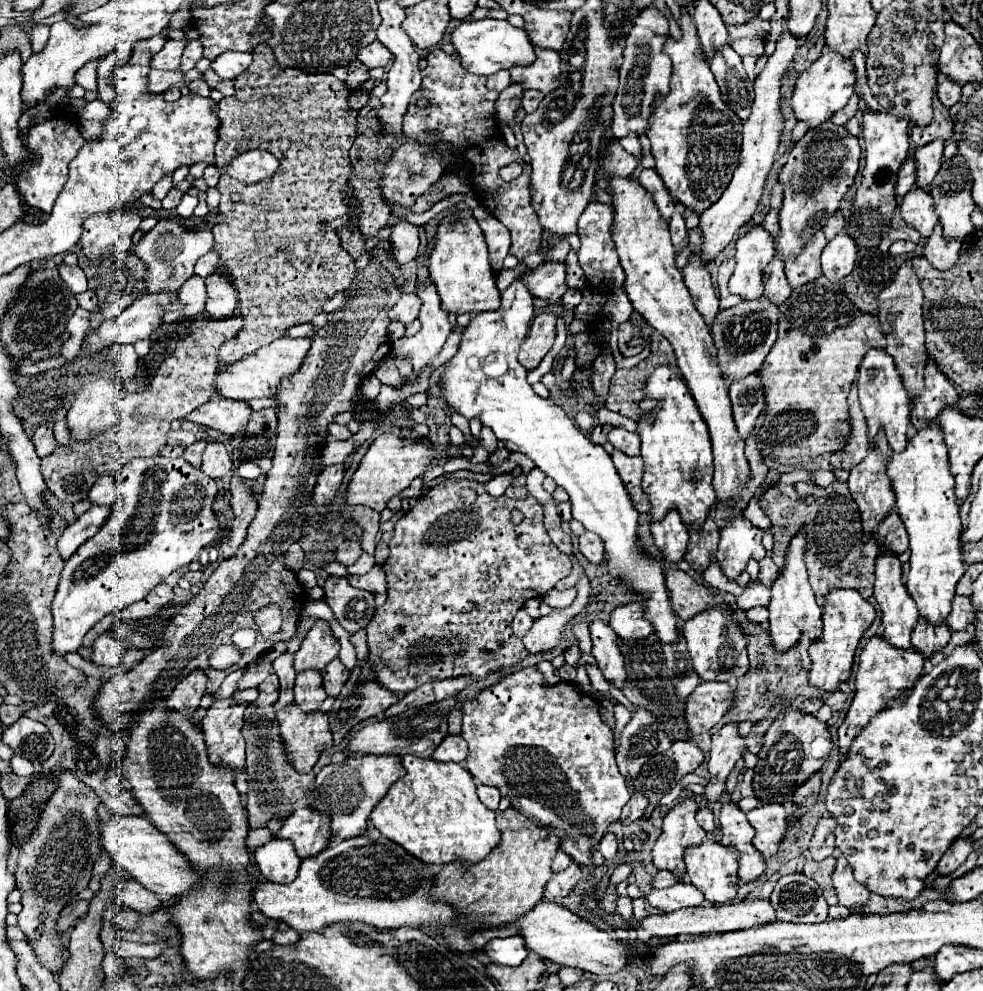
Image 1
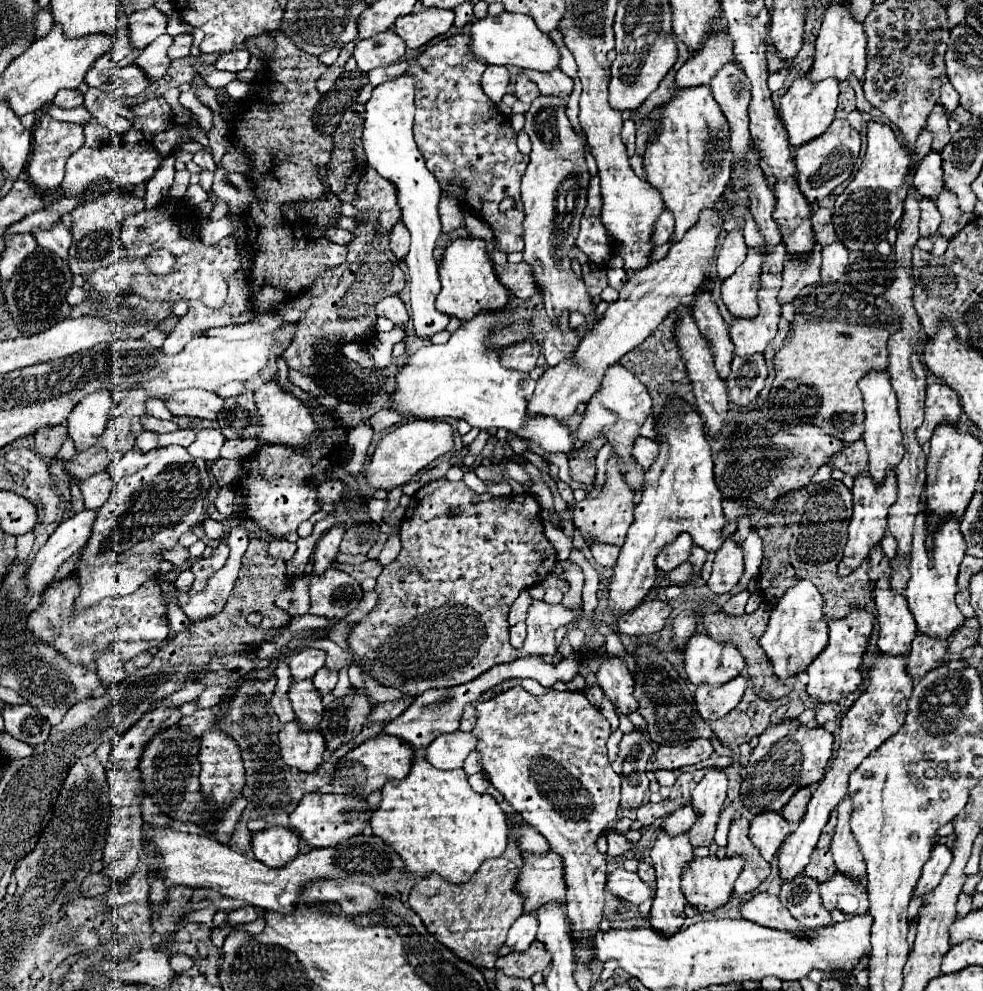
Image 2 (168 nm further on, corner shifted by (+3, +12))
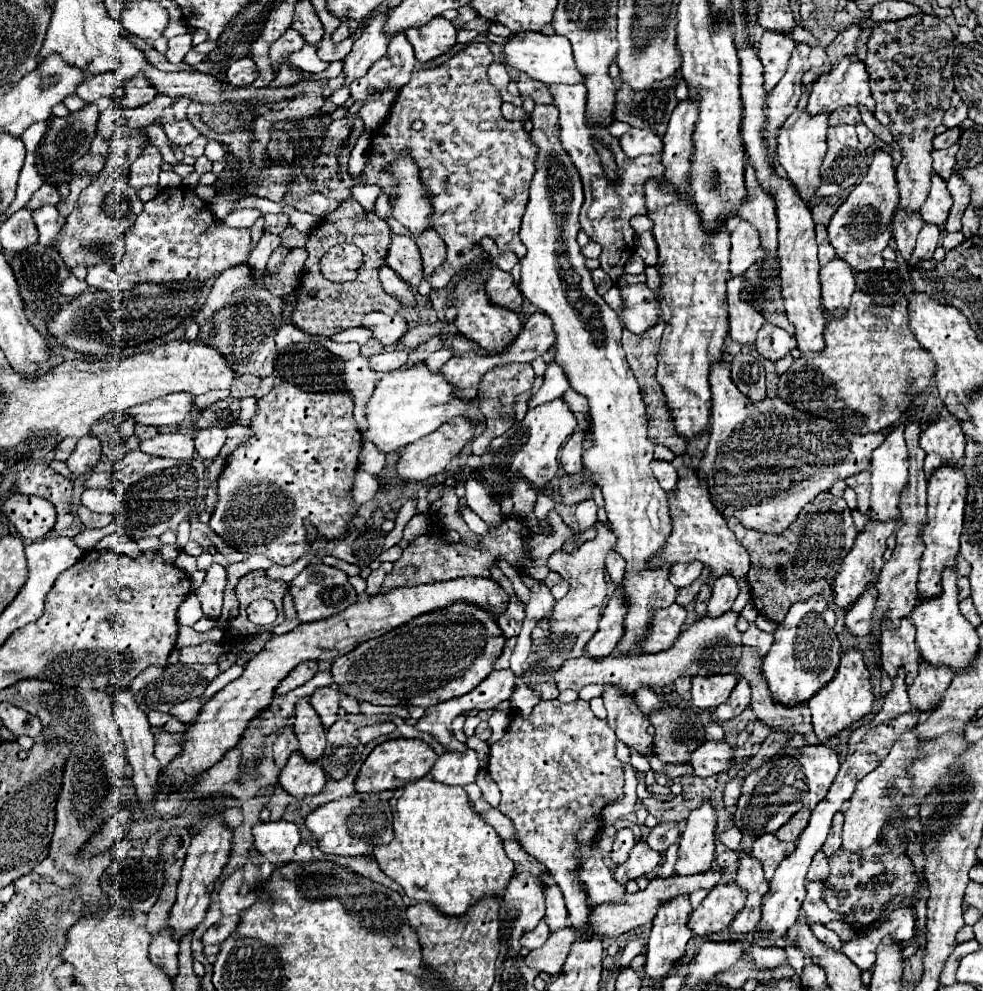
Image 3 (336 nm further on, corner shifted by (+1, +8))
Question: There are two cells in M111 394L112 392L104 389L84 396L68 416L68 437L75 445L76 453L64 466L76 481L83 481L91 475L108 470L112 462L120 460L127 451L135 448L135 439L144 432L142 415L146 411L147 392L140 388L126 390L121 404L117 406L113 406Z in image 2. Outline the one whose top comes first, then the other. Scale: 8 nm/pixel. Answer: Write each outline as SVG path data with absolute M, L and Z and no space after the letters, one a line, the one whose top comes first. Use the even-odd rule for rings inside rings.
M133 388L123 392L121 404L117 404L113 409L112 418L109 418L105 432L99 440L87 450L76 451L74 458L68 459L65 463L66 472L76 481L89 478L98 472L108 470L109 465L116 460L120 460L127 451L135 448L135 439L144 432L142 425L142 415L145 410L145 400L148 398L147 392L140 388Z
M104 389L84 396L69 414L66 422L68 437L76 451L91 448L105 432L115 409L111 394L112 392Z

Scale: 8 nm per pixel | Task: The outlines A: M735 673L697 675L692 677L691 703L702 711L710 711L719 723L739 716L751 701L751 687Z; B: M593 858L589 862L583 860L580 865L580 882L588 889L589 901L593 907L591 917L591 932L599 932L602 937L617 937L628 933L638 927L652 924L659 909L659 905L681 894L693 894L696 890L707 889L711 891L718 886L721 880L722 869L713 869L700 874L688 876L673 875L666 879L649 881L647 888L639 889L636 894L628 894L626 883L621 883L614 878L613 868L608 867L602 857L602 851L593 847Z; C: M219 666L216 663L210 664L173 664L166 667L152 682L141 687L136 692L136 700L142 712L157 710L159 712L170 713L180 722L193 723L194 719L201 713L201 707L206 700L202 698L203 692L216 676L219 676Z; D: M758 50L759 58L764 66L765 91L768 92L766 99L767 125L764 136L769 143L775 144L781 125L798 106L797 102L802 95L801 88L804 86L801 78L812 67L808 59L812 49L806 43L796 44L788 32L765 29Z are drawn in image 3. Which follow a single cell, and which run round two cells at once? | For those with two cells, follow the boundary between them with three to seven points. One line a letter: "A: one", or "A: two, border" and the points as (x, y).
A: two, border (738, 678), (730, 694), (711, 712)
B: two, border (628, 894), (620, 902), (606, 902), (593, 907)
C: two, border (201, 697), (185, 699), (177, 703), (170, 712)
D: two, border (797, 44), (791, 52), (785, 72), (768, 92)

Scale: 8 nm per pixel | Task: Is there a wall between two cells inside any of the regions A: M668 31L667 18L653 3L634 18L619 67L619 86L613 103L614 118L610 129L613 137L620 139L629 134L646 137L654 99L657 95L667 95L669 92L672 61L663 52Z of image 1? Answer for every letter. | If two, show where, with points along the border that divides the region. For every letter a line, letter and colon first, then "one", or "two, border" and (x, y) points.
A: one

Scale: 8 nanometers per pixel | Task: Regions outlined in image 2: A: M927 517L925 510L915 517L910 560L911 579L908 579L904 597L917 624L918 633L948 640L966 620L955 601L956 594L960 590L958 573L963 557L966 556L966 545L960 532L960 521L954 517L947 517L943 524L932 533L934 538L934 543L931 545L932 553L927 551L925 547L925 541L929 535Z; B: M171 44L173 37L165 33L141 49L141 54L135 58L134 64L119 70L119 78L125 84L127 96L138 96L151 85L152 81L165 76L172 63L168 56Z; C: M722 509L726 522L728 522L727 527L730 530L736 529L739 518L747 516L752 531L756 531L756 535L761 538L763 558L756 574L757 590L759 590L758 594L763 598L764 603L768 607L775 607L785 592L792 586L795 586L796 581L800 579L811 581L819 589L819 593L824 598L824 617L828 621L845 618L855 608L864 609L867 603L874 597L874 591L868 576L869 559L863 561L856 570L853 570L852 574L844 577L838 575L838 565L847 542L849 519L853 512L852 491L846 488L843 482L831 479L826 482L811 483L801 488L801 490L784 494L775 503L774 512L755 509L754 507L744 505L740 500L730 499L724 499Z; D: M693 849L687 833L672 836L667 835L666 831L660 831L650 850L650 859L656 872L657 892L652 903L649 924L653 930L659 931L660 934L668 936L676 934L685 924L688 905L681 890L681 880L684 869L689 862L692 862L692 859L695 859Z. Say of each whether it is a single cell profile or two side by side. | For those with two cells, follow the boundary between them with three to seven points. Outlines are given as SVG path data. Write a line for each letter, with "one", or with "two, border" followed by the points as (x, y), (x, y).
A: one
B: two, border (134, 65), (143, 72), (151, 81)
C: one
D: one

